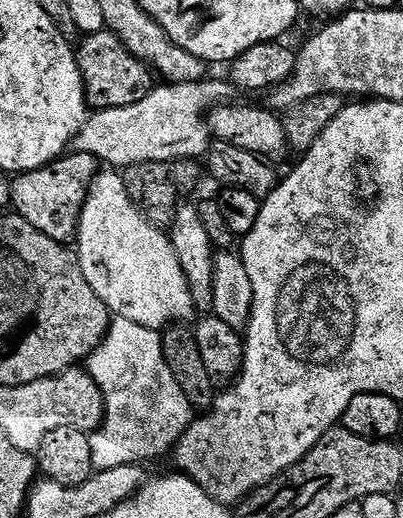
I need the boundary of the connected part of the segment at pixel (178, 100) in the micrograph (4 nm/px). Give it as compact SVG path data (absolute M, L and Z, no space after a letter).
M167 83L163 87L156 86L137 105L124 107L105 107L88 118L83 132L77 140L79 151L98 157L104 164L112 163L112 168L126 169L141 163L170 163L173 158L189 158L198 160L207 151L207 146L213 143L213 134L205 116L216 107L226 104L232 98L233 87L227 83Z

